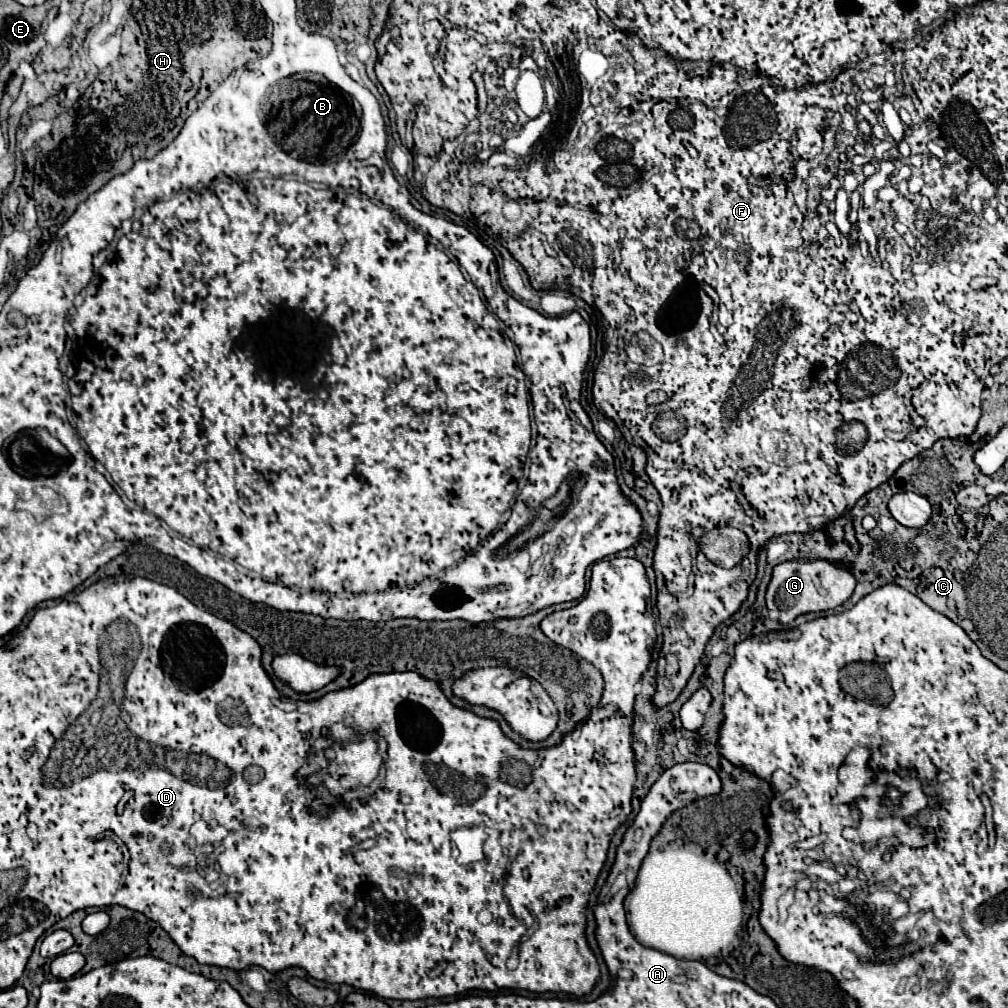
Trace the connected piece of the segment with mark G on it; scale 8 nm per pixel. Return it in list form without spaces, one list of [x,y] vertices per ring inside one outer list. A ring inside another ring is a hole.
[[[827,560],[813,562],[783,562],[773,568],[773,576],[765,594],[767,610],[779,612],[779,622],[789,624],[801,614],[825,612],[841,606],[855,590],[855,578],[845,564],[833,564]]]

